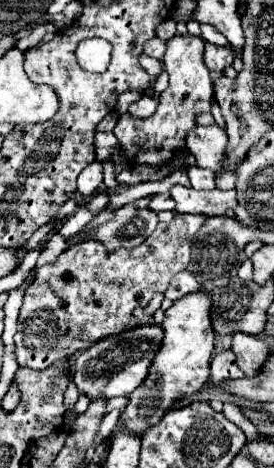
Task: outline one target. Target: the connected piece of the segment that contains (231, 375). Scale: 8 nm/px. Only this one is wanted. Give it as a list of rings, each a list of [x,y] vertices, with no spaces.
[[[231,349],[227,351],[219,351],[217,357],[211,363],[211,381],[217,383],[219,387],[223,387],[225,381],[229,379],[243,379],[245,373],[239,369],[235,353]]]

